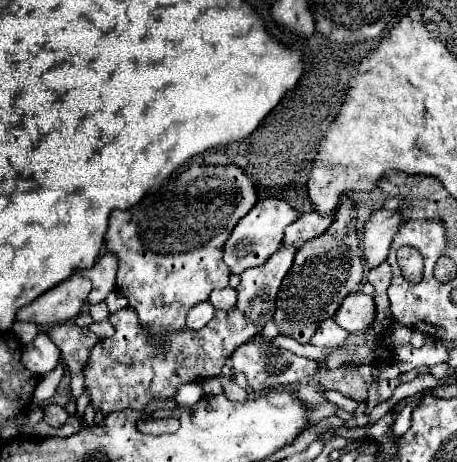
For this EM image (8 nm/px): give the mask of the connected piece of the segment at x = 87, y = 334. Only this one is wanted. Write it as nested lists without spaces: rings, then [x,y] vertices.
[[[73,322],[57,324],[49,328],[49,338],[59,346],[61,358],[67,362],[71,372],[71,392],[73,396],[83,394],[83,370],[89,358],[89,350],[97,344],[97,336],[89,328],[79,328]]]

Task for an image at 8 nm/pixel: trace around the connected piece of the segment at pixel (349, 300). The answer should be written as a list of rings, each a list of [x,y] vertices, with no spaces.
[[[349,294],[335,314],[335,322],[347,332],[365,330],[375,320],[375,302],[365,294]]]

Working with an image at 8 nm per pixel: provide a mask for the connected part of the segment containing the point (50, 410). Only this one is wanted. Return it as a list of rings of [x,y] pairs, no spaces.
[[[55,404],[45,406],[45,416],[43,416],[43,420],[45,420],[49,426],[53,426],[53,428],[61,428],[61,426],[65,424],[67,418],[69,418],[69,414],[67,414],[61,406],[55,406]]]

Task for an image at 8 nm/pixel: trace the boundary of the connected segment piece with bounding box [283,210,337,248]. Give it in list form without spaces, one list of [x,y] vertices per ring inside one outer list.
[[[333,210],[331,214],[317,214],[317,212],[301,214],[291,226],[287,226],[283,244],[285,246],[297,246],[297,248],[301,248],[307,240],[317,238],[319,234],[323,234],[333,224],[333,214],[335,212],[337,210]]]

